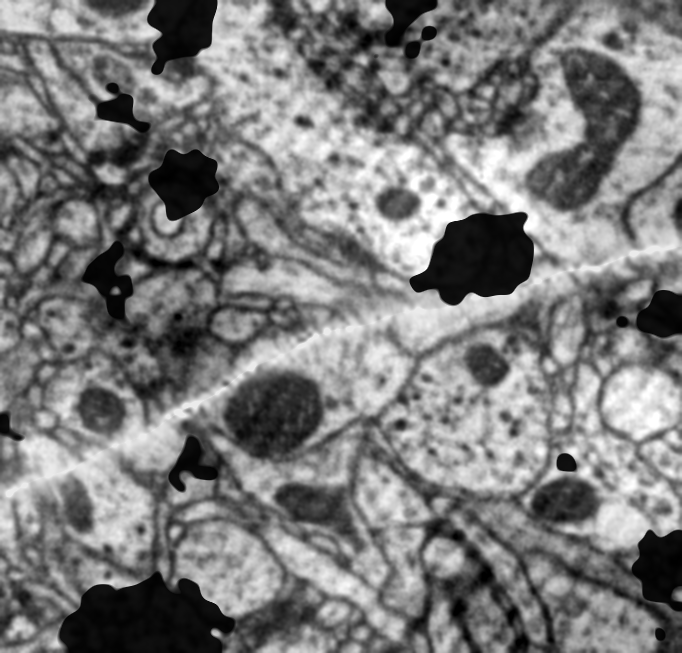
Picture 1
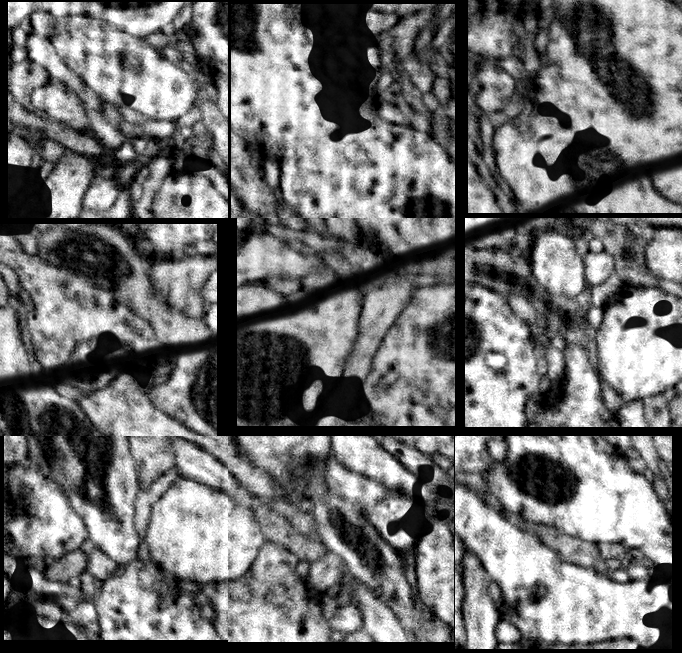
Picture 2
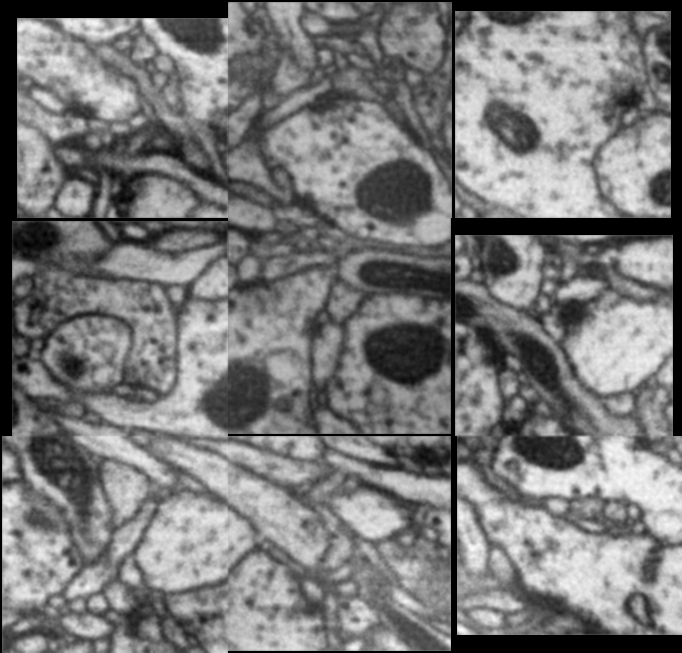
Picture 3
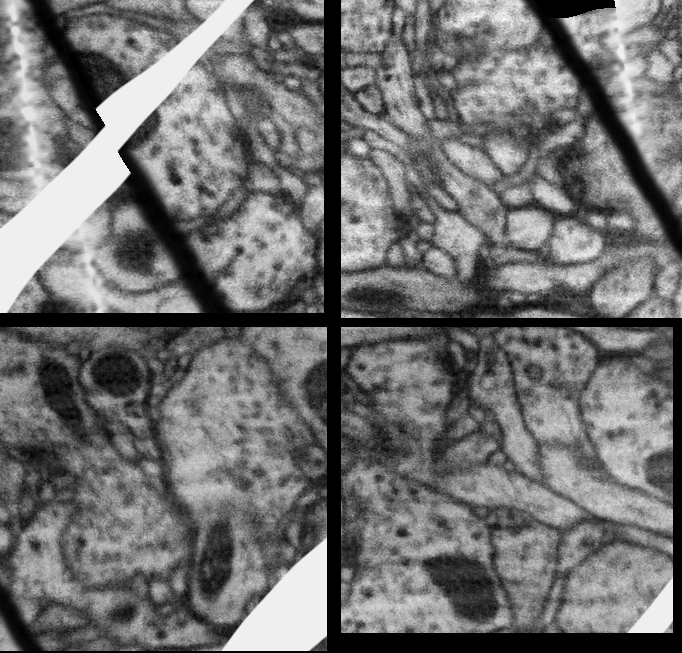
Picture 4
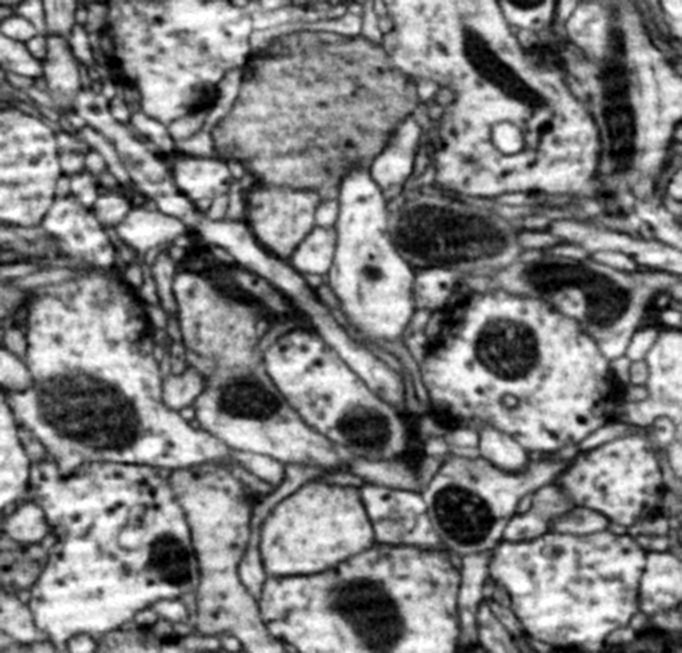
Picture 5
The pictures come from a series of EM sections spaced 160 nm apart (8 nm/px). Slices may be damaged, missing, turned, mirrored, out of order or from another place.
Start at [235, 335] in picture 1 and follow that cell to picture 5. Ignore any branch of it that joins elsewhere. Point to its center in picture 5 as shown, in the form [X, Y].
[315, 255]

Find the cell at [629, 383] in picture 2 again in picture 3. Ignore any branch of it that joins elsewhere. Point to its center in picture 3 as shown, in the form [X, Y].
[613, 344]

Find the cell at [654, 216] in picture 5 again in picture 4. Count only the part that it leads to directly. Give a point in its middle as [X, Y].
[315, 6]

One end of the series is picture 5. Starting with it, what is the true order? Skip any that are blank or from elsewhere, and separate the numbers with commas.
5, 4, 3, 2, 1

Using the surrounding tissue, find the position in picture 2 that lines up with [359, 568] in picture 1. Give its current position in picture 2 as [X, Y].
[332, 536]

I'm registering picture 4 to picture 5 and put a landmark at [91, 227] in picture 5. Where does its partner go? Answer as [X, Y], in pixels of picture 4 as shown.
[426, 276]

